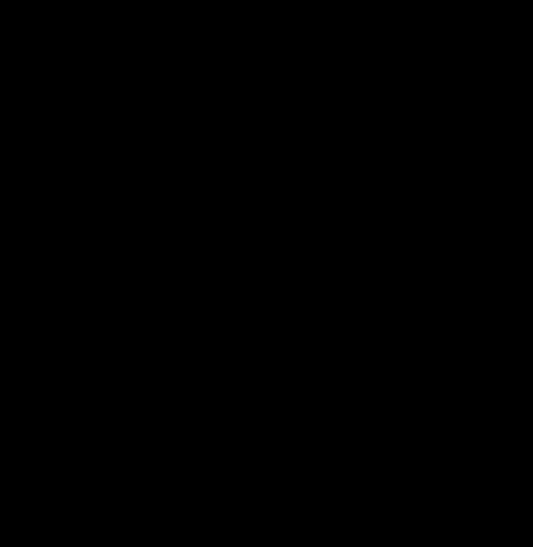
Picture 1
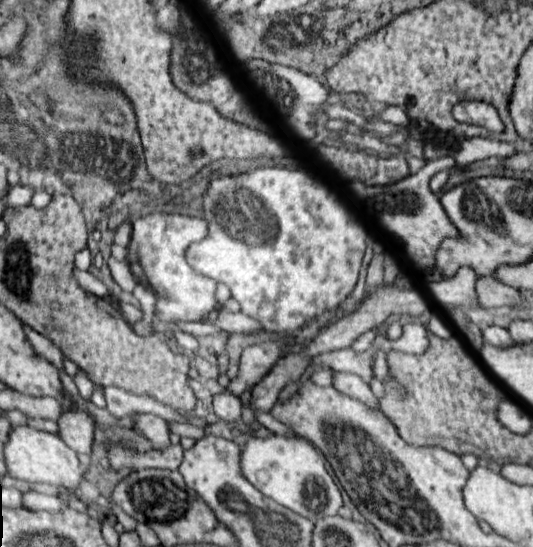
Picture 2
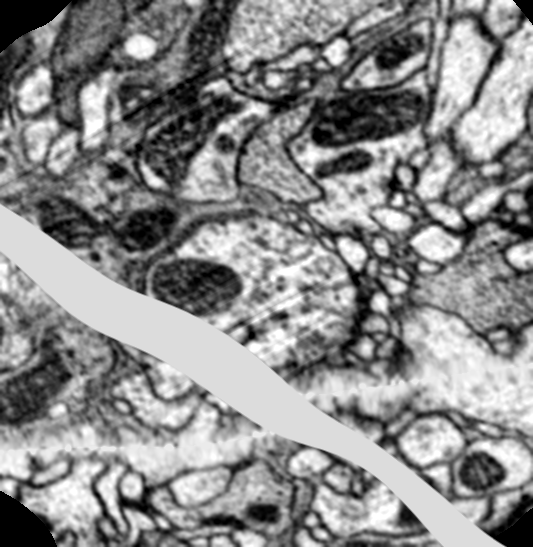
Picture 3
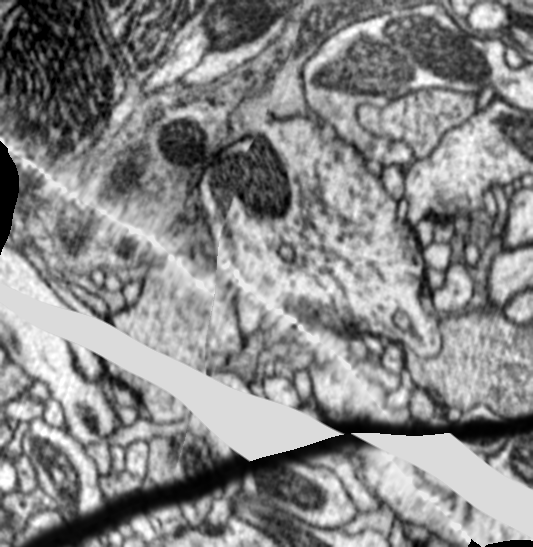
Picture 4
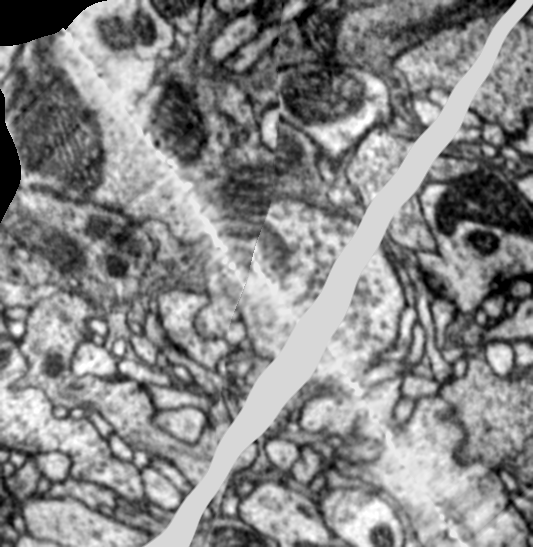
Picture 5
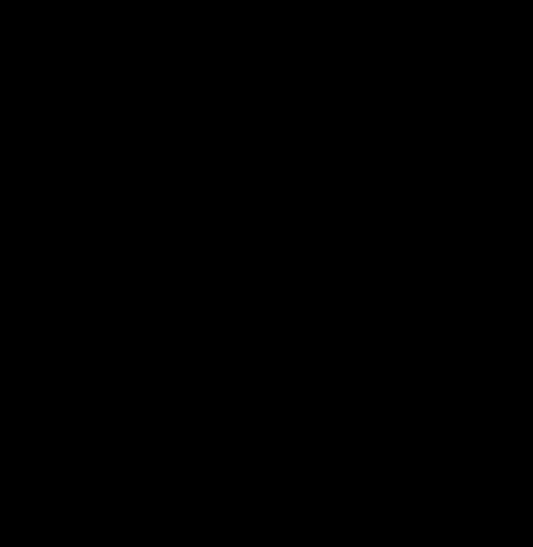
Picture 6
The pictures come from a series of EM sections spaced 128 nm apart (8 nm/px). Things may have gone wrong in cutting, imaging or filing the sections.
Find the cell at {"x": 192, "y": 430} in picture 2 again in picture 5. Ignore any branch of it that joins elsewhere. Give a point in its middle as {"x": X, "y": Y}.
{"x": 164, "y": 467}

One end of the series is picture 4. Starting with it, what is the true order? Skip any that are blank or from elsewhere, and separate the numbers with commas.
4, 3, 5, 2

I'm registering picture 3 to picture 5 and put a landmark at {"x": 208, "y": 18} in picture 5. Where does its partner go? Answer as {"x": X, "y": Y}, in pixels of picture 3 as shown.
{"x": 18, "y": 109}

